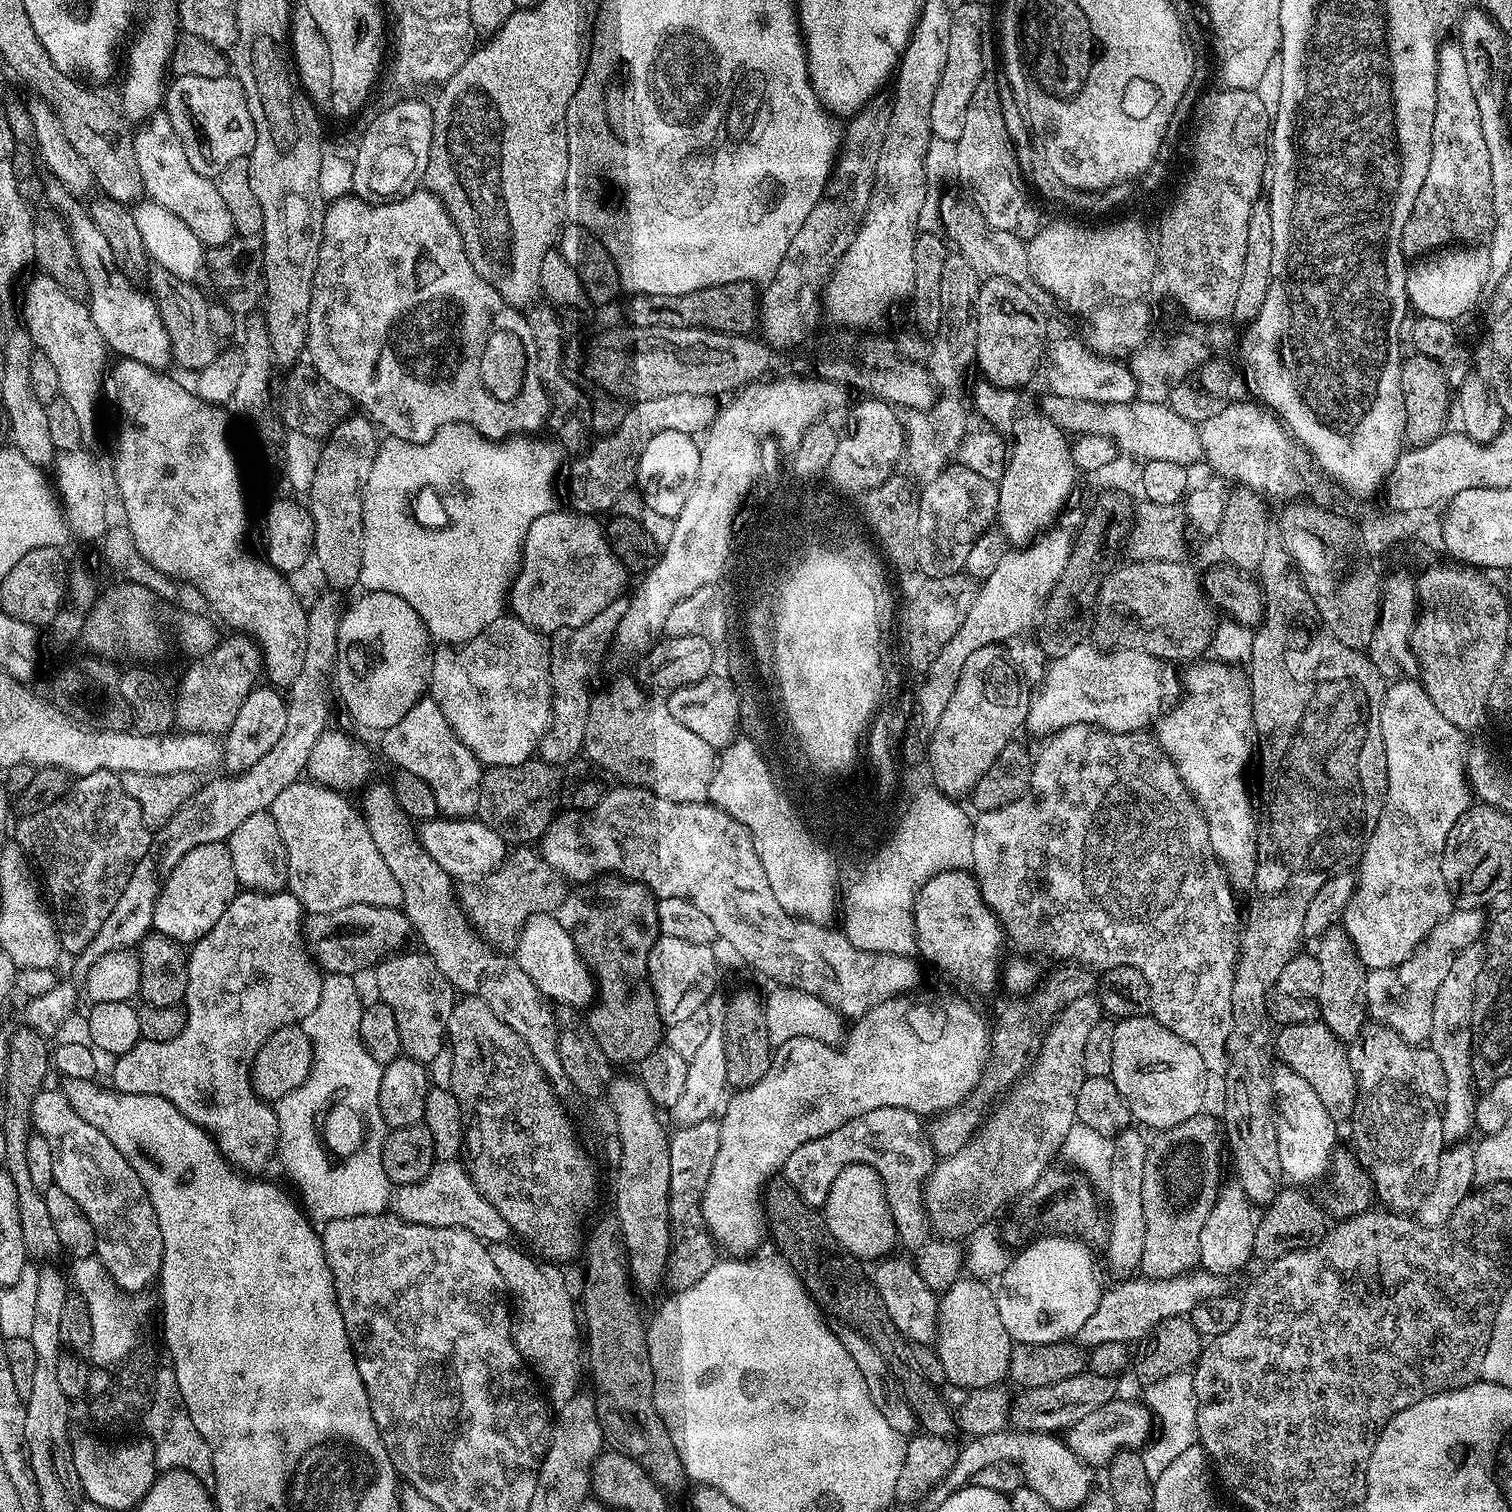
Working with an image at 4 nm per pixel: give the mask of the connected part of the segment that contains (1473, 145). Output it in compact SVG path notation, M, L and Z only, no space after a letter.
M1458 46L1443 49L1438 60L1436 80L1436 114L1430 170L1426 182L1414 202L1414 210L1402 230L1402 248L1405 257L1419 258L1433 250L1439 250L1453 242L1476 242L1479 236L1487 237L1492 230L1492 195L1490 194L1490 150L1486 150L1486 138L1482 136L1482 118L1478 114L1478 102L1474 102L1474 90L1466 74L1466 58Z

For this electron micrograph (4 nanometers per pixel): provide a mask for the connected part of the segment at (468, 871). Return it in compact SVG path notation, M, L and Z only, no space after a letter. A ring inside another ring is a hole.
M437 818L419 825L418 837L426 854L454 878L479 878L499 868L506 859L506 843L494 829L477 818Z

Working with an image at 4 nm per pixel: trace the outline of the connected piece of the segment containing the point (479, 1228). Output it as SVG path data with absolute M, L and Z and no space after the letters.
M442 1160L433 1164L430 1174L417 1184L401 1184L394 1192L394 1212L411 1224L435 1228L461 1228L485 1242L504 1242L510 1235L506 1218L486 1202L468 1176L467 1167L455 1160Z

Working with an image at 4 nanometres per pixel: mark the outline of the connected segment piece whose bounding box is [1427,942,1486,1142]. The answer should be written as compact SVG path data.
M1472 943L1454 958L1442 986L1434 994L1434 1022L1430 1026L1427 1043L1442 1058L1442 1071L1446 1073L1446 1098L1442 1101L1442 1134L1445 1141L1461 1141L1475 1125L1477 1097L1472 1094L1472 1011L1474 1010L1474 990L1478 974L1482 974L1484 954L1483 943Z

